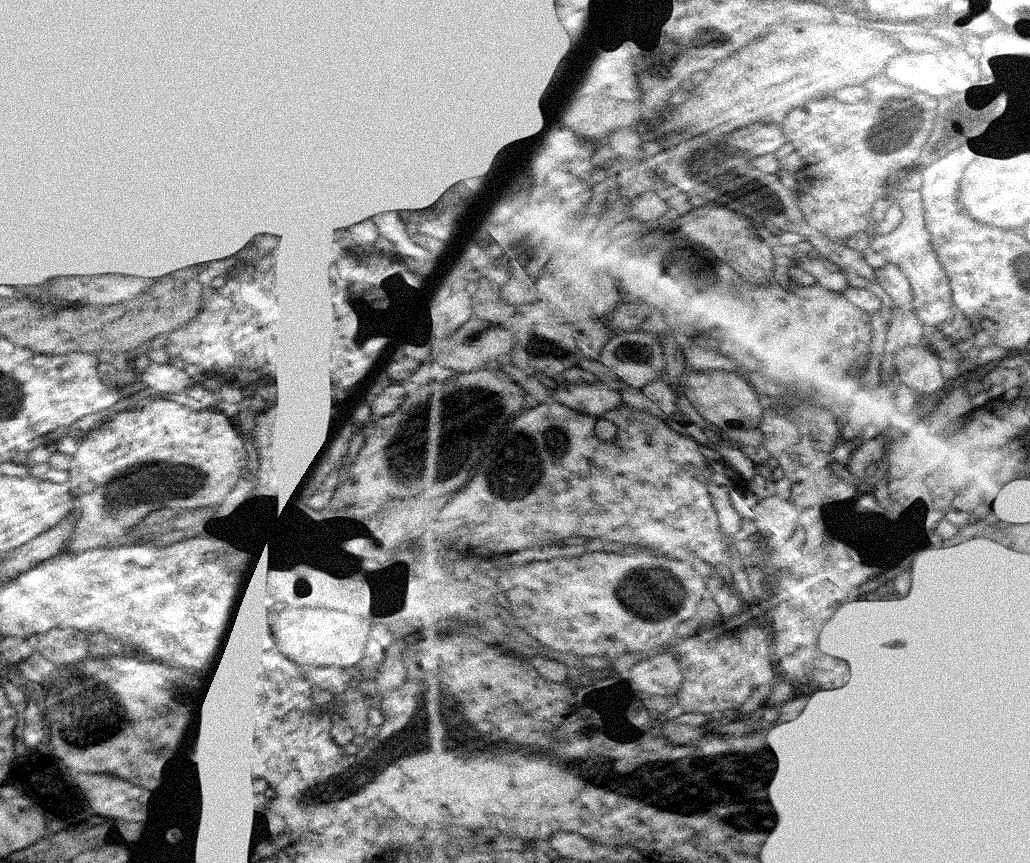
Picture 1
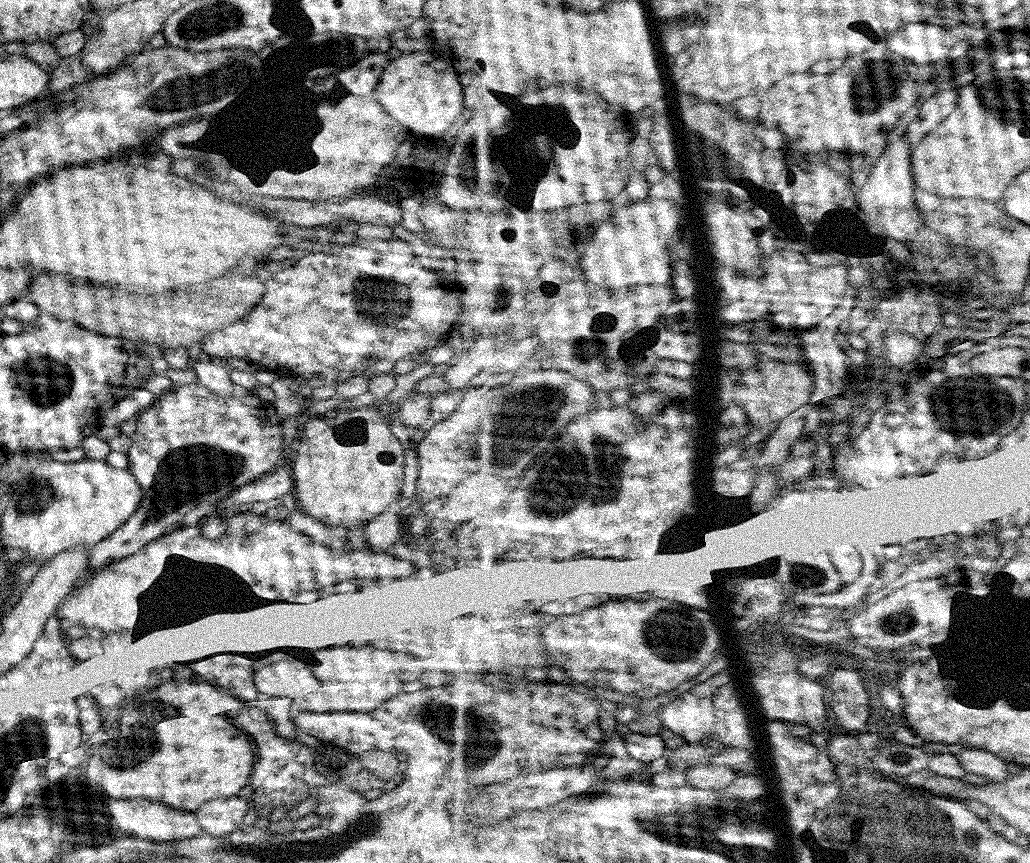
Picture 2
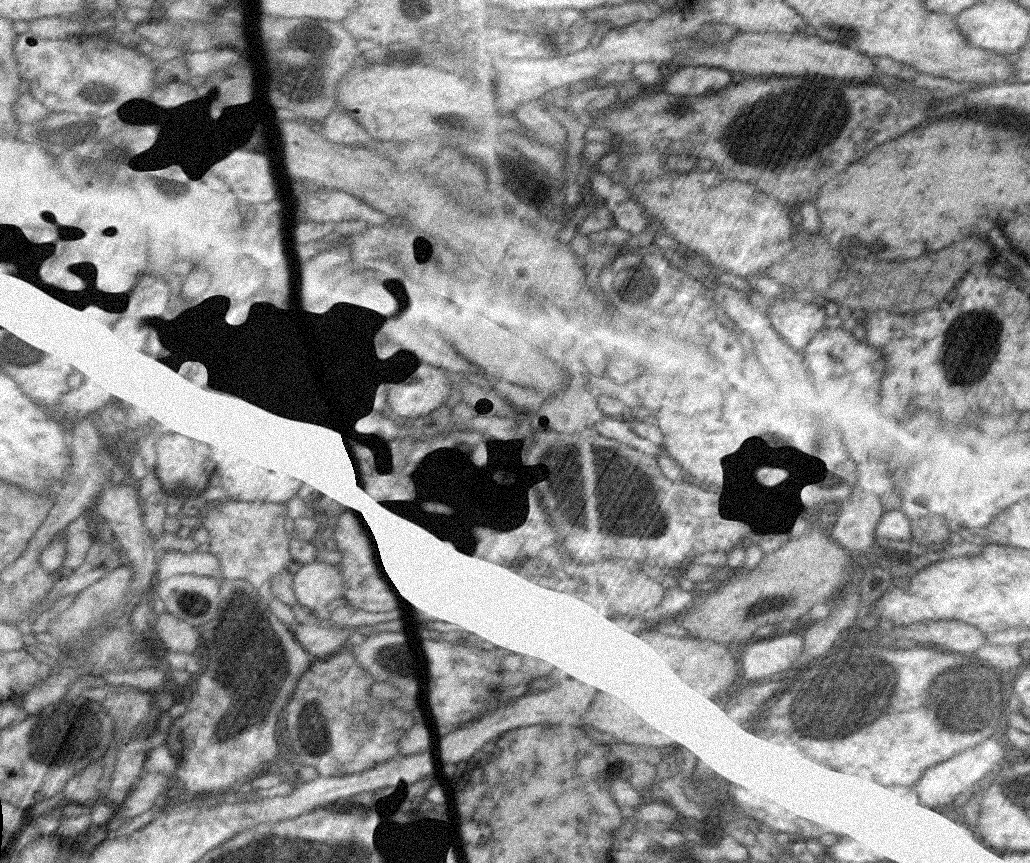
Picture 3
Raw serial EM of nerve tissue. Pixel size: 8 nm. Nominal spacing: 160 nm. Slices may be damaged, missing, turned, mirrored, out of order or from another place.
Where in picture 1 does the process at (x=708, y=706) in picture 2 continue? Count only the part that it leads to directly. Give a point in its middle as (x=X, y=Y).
(x=660, y=675)

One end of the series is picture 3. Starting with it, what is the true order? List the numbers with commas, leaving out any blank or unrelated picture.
3, 1, 2

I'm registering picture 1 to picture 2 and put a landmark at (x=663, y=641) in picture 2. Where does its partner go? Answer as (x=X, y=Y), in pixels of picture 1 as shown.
(x=647, y=603)

